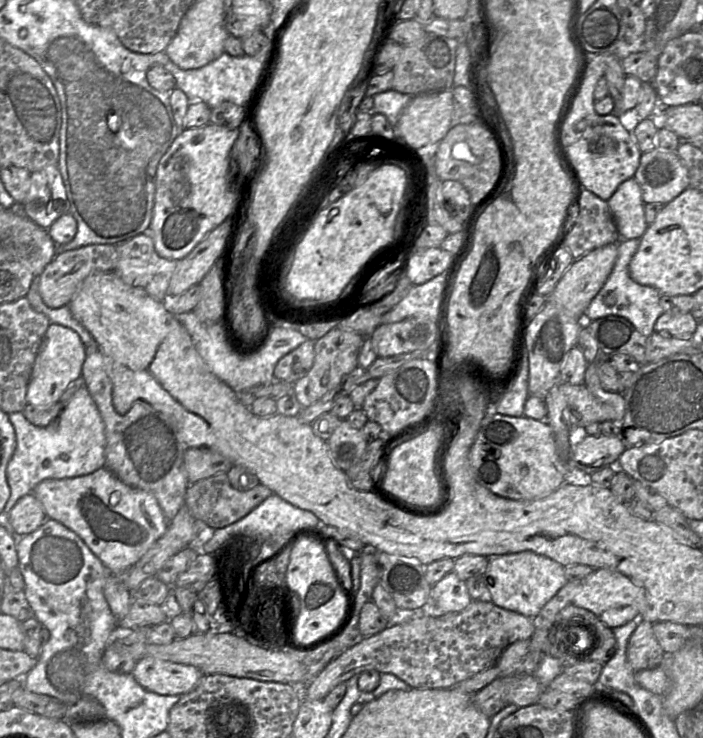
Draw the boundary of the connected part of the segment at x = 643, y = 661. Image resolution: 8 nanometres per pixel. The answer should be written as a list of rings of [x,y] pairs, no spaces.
[[[639,619],[628,641],[626,656],[633,671],[652,669],[661,665],[666,653],[654,636],[653,624]]]

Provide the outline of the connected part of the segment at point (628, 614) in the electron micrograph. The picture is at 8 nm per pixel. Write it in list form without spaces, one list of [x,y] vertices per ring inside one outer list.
[[[595,569],[581,581],[581,590],[572,604],[594,613],[606,626],[613,629],[640,618],[644,607],[644,588],[629,577],[610,569]]]

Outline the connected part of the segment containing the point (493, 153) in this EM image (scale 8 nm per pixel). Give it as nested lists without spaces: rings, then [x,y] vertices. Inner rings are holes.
[[[476,121],[454,124],[440,141],[435,169],[440,180],[460,182],[469,192],[471,203],[476,203],[493,188],[499,176],[499,152],[491,133]]]

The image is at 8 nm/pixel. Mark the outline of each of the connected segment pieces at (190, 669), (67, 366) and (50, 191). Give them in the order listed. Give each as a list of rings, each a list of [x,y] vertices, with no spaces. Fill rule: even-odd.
[[[153,656],[139,660],[132,674],[143,688],[159,695],[186,694],[203,676],[203,673],[192,665],[175,663]]]
[[[51,323],[42,339],[34,362],[26,393],[28,404],[36,407],[50,407],[59,402],[67,387],[82,376],[86,358],[86,347],[73,330]]]
[[[57,166],[31,173],[30,188],[23,201],[25,216],[43,229],[70,213],[65,185]]]

